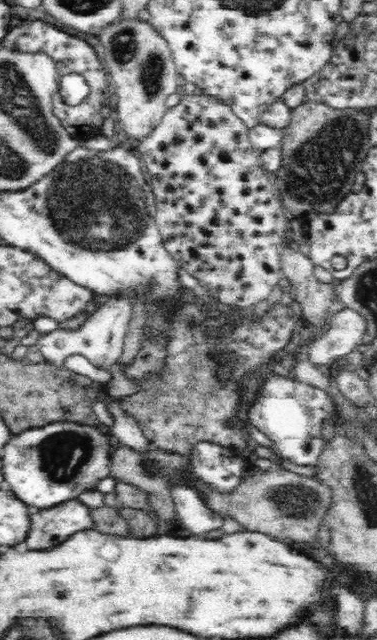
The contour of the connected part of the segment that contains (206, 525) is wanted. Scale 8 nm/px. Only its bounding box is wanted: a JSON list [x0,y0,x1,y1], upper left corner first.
[173,488,223,535]

